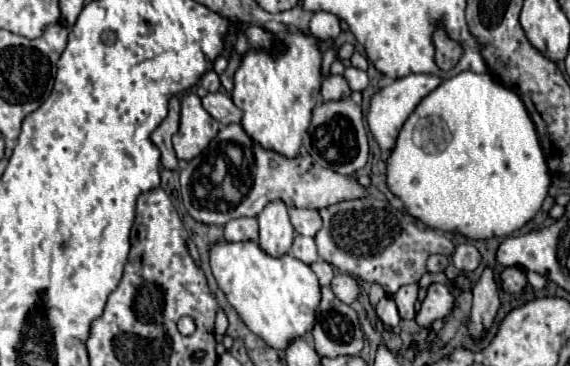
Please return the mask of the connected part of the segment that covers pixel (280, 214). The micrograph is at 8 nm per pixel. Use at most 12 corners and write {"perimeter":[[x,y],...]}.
{"perimeter":[[267,204],[257,216],[259,246],[289,254],[295,230],[287,206]]}

